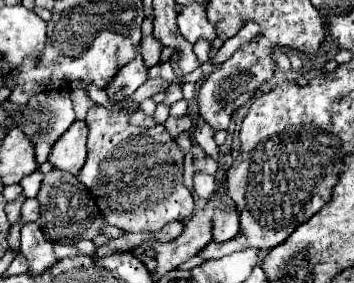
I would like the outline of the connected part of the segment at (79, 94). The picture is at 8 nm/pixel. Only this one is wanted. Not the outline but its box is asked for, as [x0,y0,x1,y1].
[70,88,95,120]

